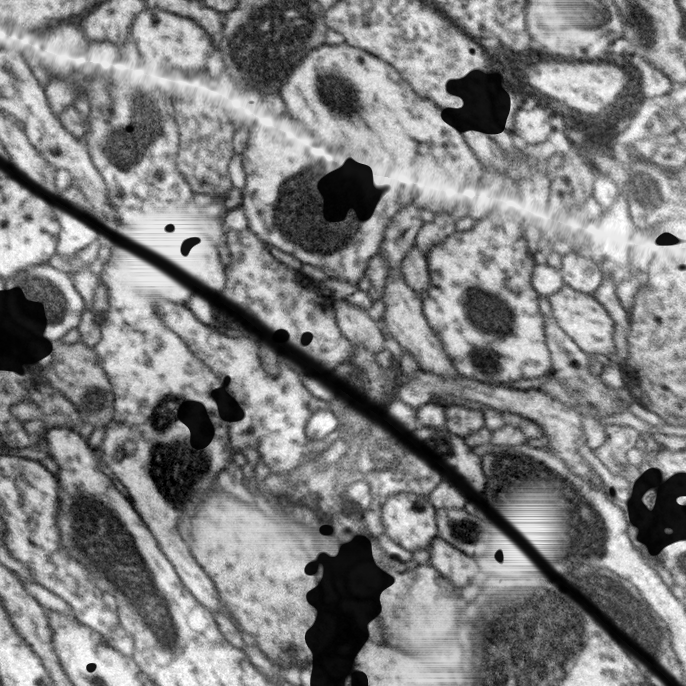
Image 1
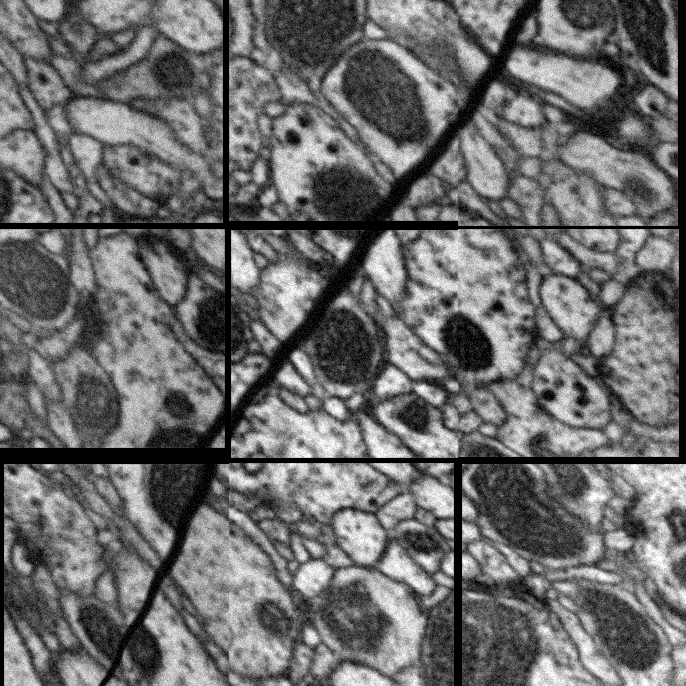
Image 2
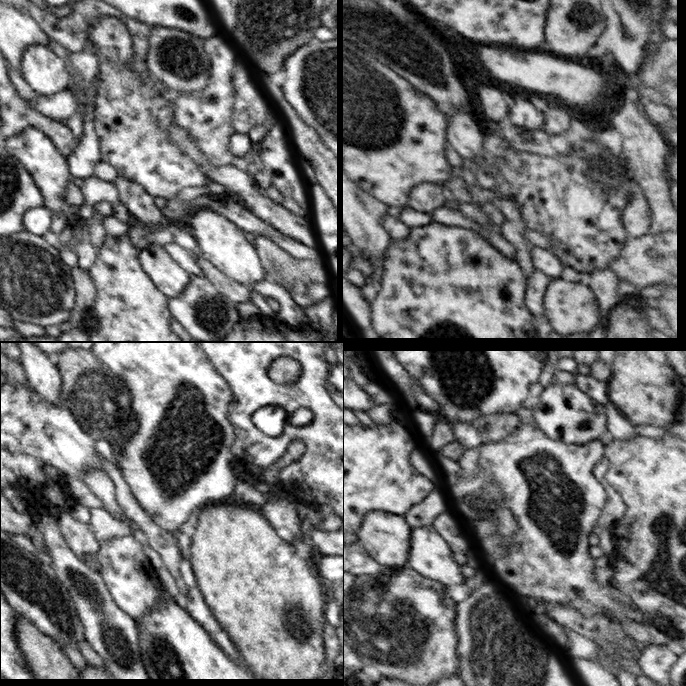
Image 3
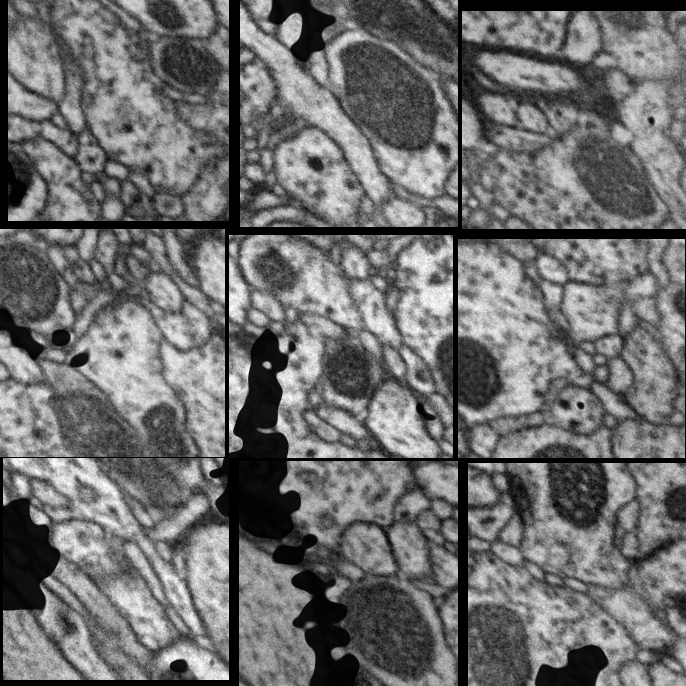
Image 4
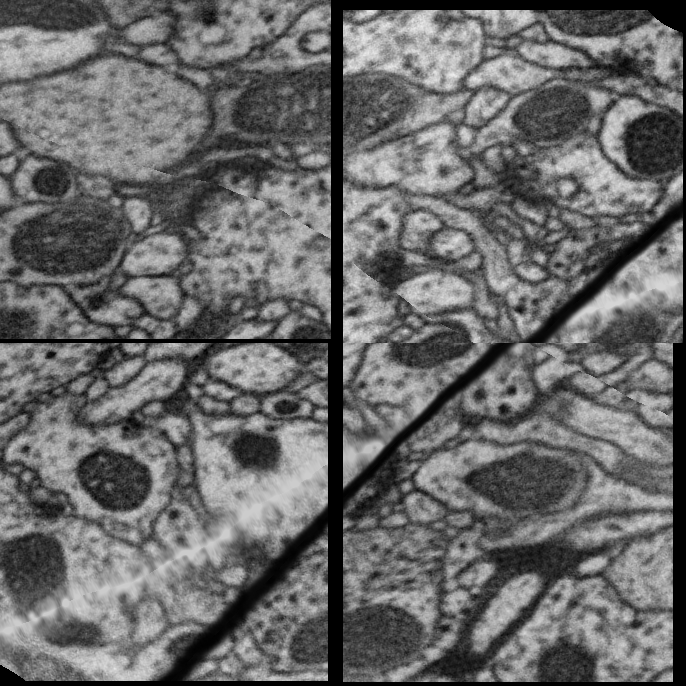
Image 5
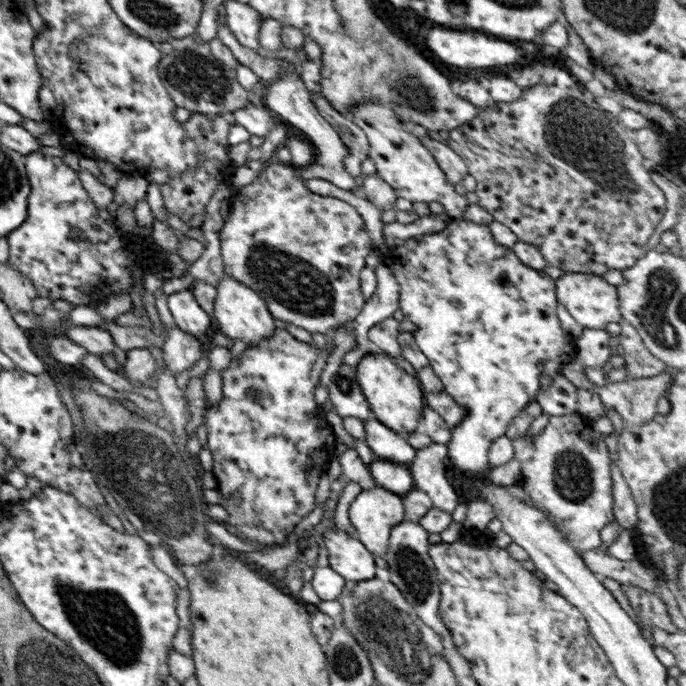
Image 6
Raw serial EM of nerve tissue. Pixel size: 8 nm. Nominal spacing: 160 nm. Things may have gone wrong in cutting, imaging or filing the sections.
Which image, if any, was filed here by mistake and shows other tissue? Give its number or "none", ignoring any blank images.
none

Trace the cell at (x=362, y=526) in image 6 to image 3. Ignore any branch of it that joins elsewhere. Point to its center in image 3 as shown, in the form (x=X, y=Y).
(x=430, y=555)

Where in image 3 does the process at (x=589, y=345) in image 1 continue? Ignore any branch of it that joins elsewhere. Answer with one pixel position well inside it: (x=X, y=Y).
(x=571, y=307)

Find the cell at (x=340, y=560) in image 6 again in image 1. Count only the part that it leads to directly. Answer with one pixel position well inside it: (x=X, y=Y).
(x=413, y=521)

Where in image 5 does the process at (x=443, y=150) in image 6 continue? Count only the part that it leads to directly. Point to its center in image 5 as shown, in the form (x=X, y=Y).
(x=421, y=509)

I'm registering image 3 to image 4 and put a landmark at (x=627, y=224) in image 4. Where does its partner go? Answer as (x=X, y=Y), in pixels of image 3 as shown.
(x=604, y=214)

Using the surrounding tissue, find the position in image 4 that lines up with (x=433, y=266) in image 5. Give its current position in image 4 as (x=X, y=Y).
(x=207, y=307)

